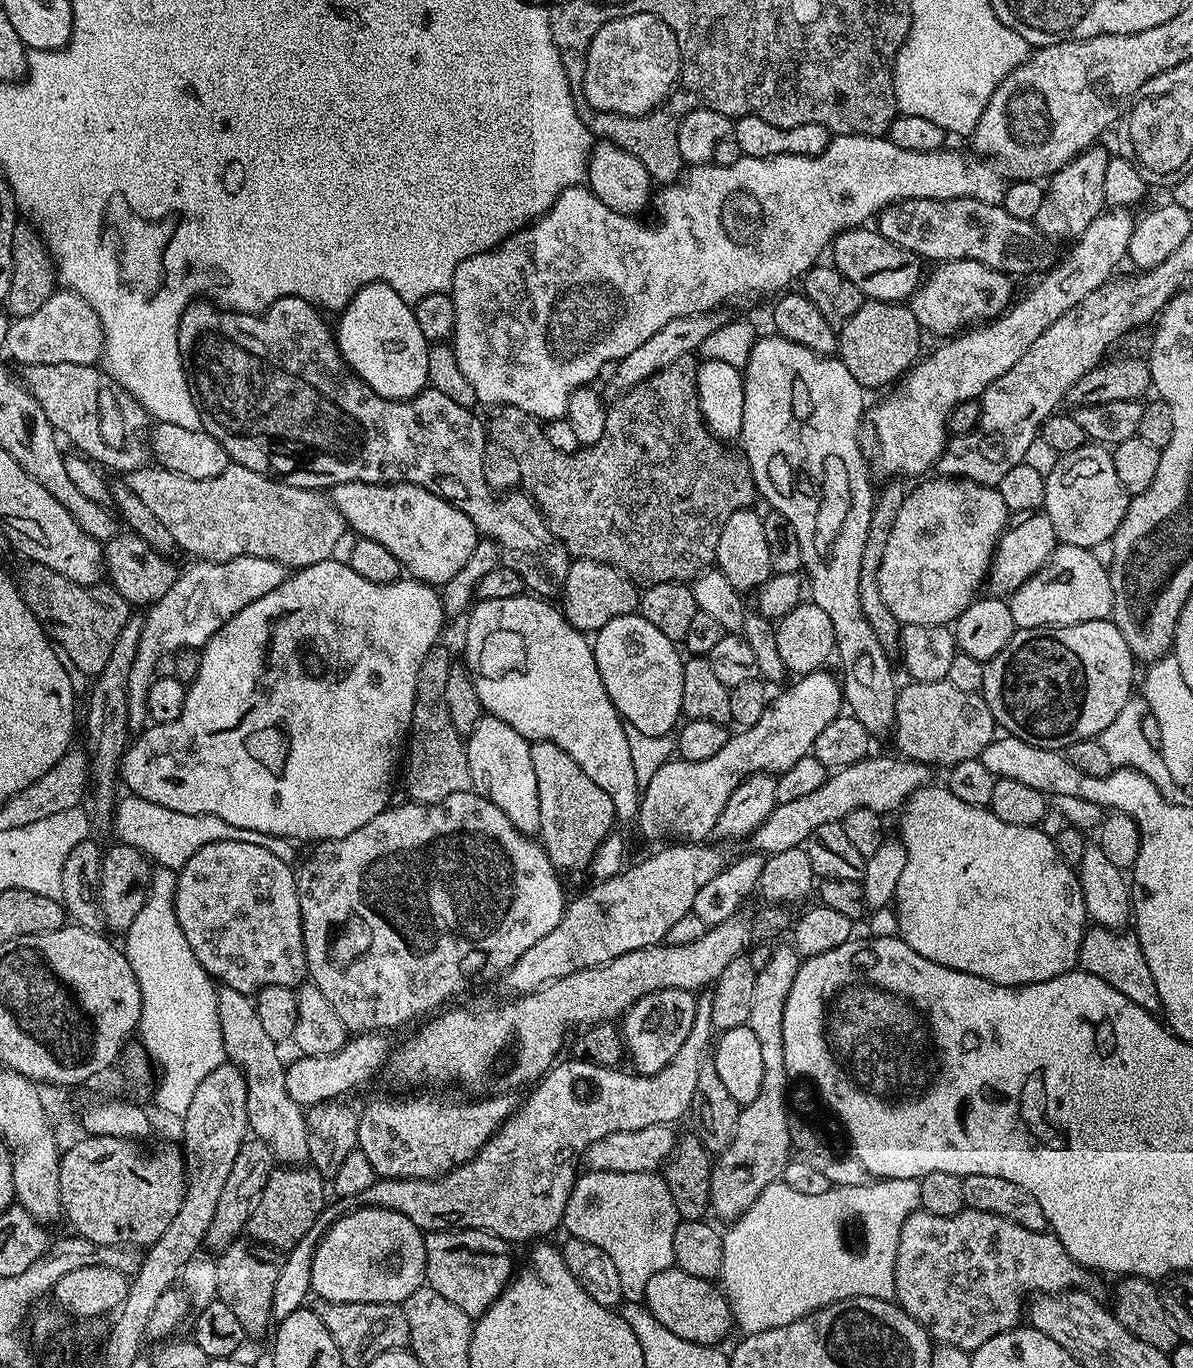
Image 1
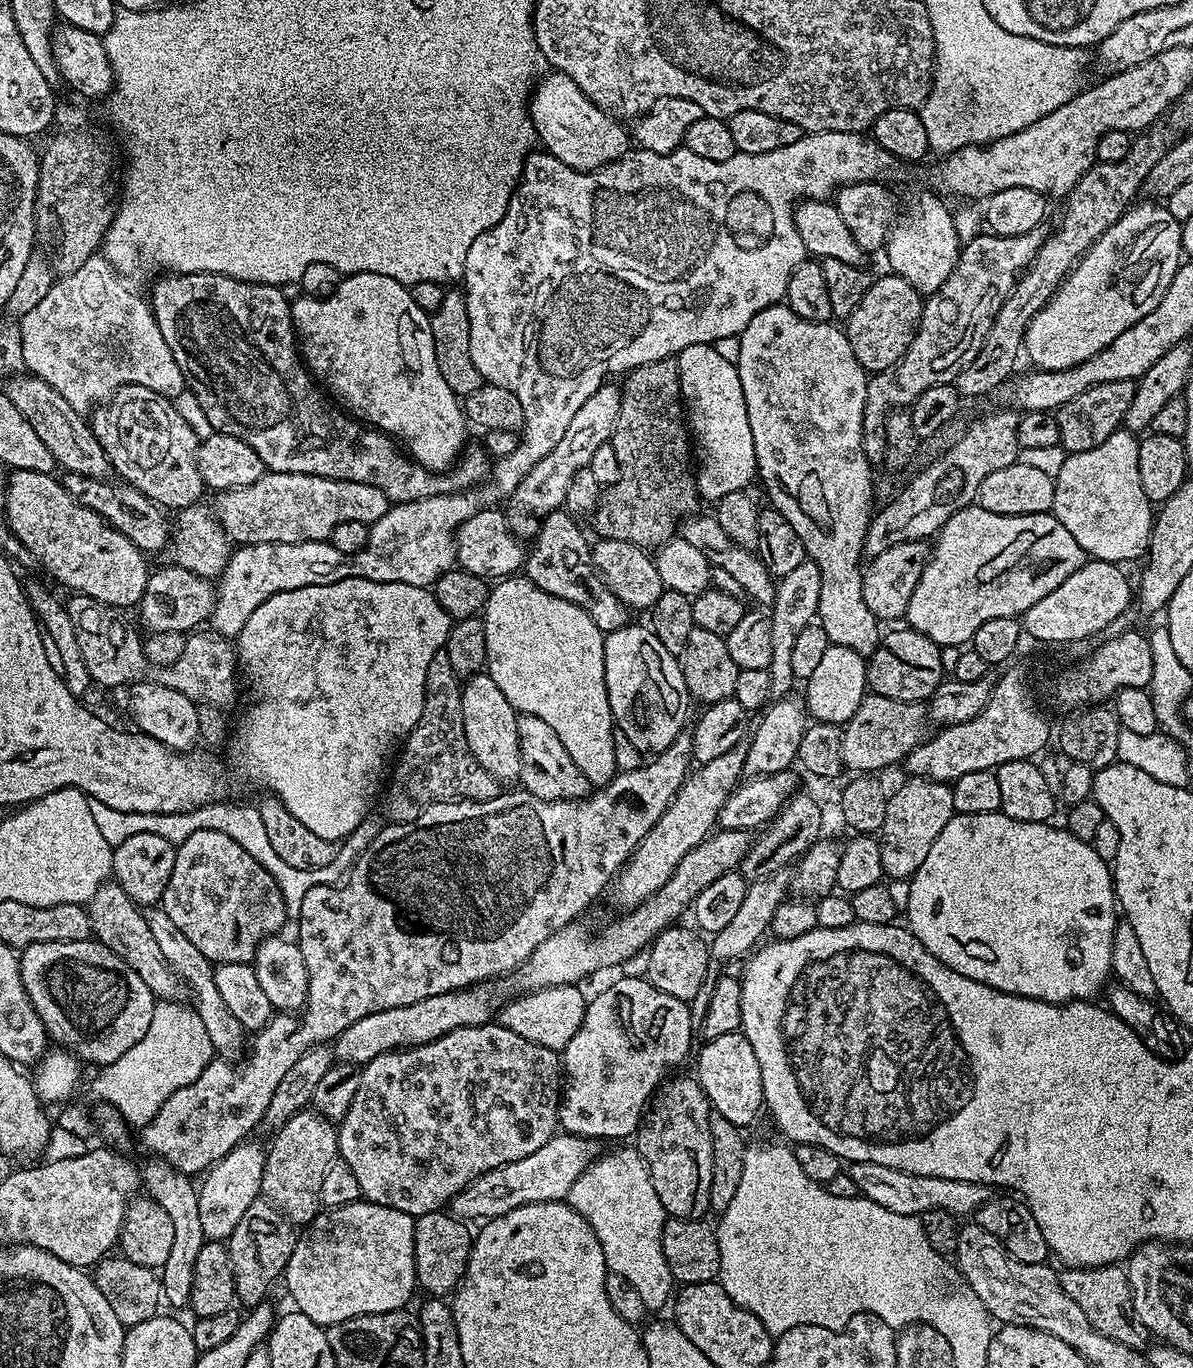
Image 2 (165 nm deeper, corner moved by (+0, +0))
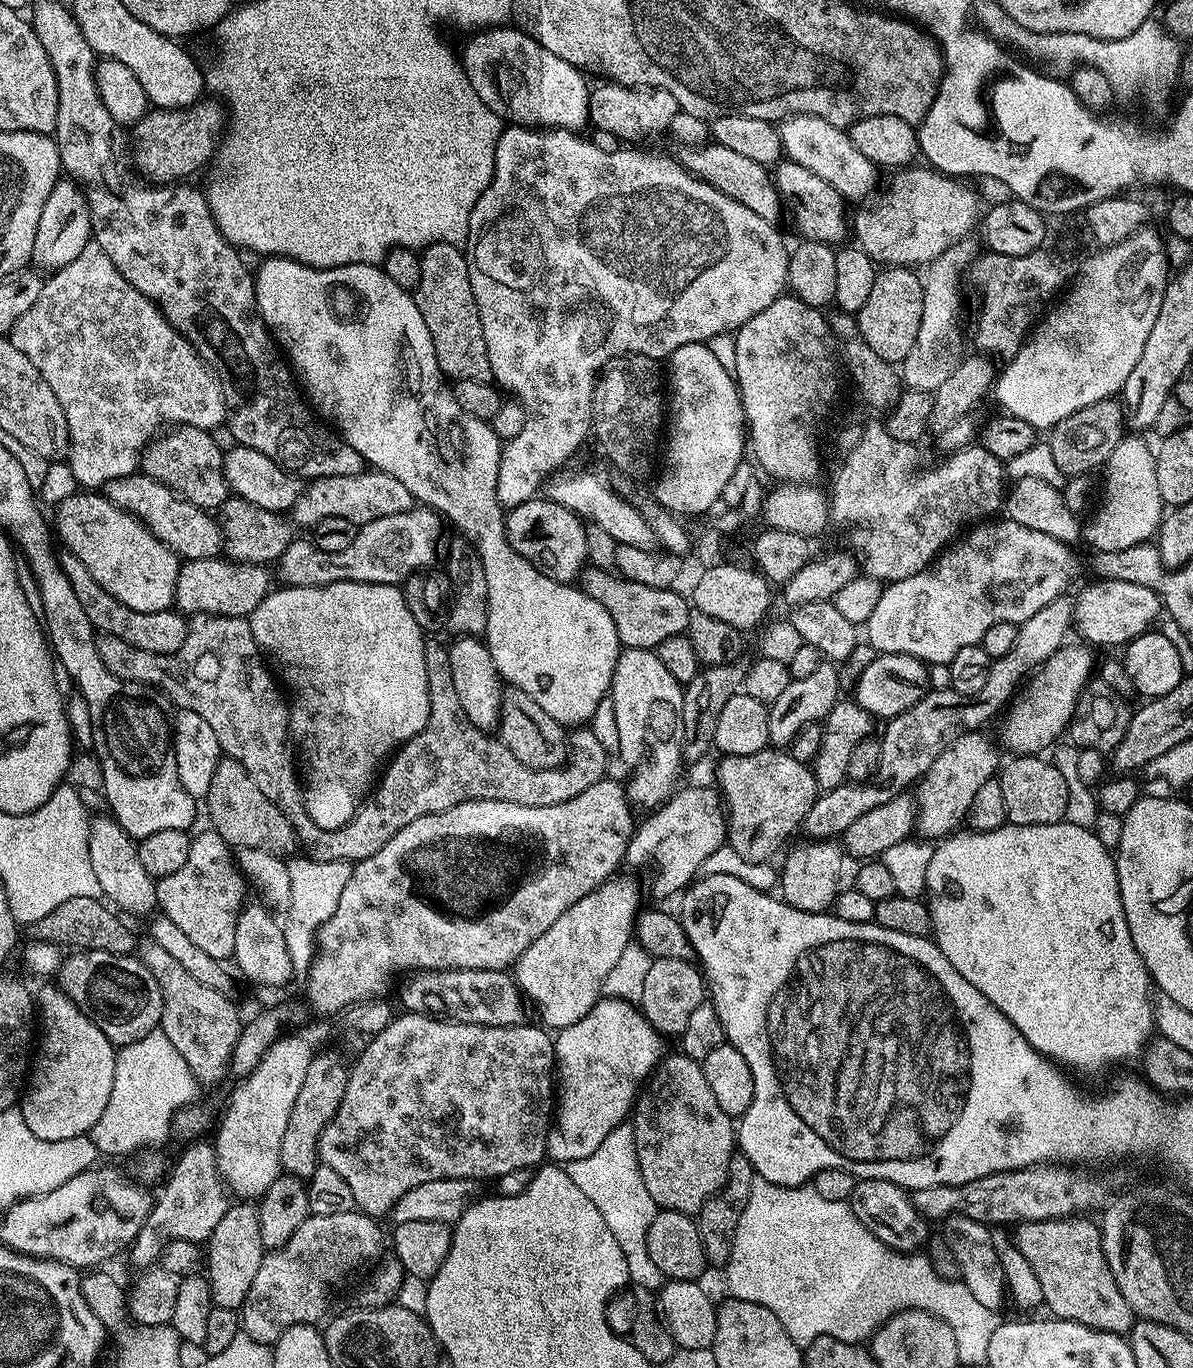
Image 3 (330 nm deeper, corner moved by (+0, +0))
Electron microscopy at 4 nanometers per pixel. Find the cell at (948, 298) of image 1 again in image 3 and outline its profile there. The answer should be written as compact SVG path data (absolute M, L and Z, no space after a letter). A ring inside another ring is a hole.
M789 116L779 121L778 129L783 155L798 166L806 166L810 174L818 174L822 182L830 182L847 201L859 201L860 194L871 188L878 173L877 165L855 148L845 129L836 128L817 116Z

